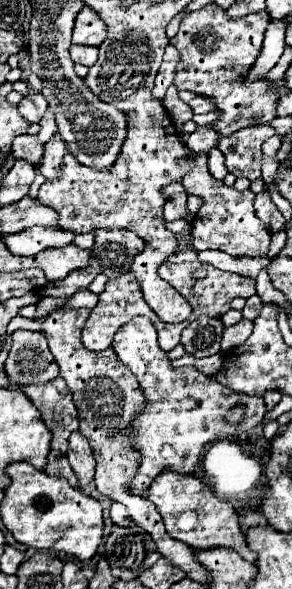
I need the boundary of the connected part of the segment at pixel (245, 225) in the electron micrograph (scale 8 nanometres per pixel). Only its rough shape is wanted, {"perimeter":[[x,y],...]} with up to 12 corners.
{"perimeter":[[206,155],[182,185],[204,199],[192,221],[196,251],[266,257],[270,231],[254,193],[214,179]]}

